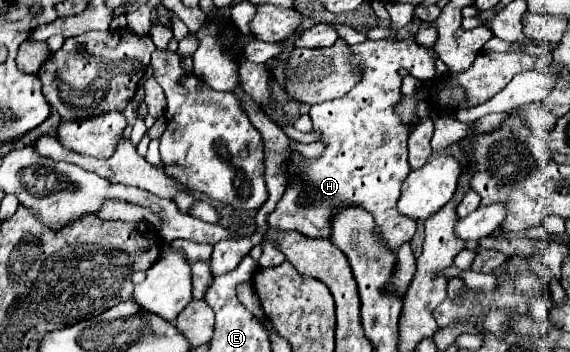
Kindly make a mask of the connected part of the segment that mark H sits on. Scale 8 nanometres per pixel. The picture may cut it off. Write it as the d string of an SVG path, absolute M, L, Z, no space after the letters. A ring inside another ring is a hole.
M408 35L406 39L380 39L380 41L364 41L360 45L350 47L350 65L352 69L360 71L360 81L340 99L324 101L320 105L314 105L310 109L310 119L314 123L314 131L320 133L320 141L324 143L324 153L316 159L304 159L300 161L300 173L288 181L288 187L278 201L276 209L272 215L268 215L268 225L282 229L282 231L298 231L304 233L306 237L320 237L320 239L330 239L332 233L332 217L346 205L356 205L366 209L376 223L376 233L380 241L396 251L400 245L412 241L414 231L416 231L416 221L410 221L408 217L402 217L396 209L398 197L400 197L400 185L410 173L408 165L408 151L406 151L406 141L410 131L406 125L402 125L400 117L396 115L394 107L400 103L402 93L400 93L400 75L398 69L407 69L411 75L419 80L430 80L436 74L436 59L438 53L434 47L424 47L420 45L414 35Z

